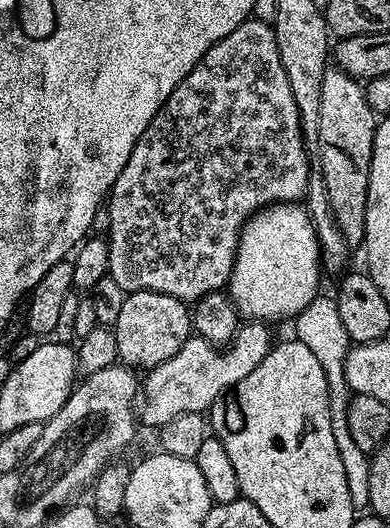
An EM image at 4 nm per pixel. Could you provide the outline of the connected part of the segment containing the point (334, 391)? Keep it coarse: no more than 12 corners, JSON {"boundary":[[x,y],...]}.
{"boundary":[[331,295],[294,317],[326,374],[334,442],[353,509],[368,508],[369,453],[348,429],[350,341]]}

